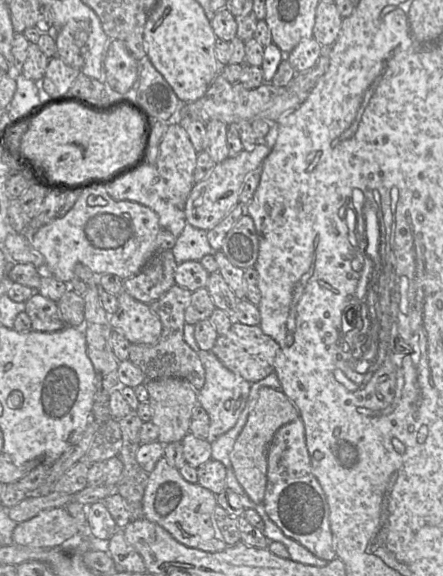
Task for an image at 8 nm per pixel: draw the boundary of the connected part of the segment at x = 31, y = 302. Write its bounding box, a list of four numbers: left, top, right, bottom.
[24,292,66,332]

